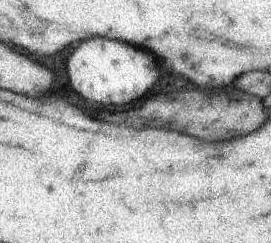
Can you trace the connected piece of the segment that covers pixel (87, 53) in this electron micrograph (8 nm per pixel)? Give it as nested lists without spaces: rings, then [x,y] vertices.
[[[106,38],[80,42],[66,60],[66,74],[72,90],[96,104],[124,104],[140,99],[158,78],[156,62],[148,50]]]

